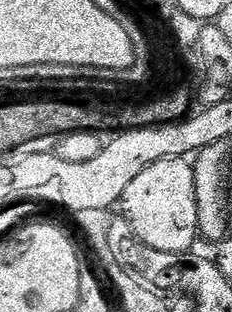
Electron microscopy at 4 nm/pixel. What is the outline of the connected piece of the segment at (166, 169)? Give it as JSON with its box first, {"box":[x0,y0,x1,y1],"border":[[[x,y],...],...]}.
{"box":[120,159,200,253],"border":[[[165,159],[156,161],[156,165],[148,165],[148,169],[124,189],[120,211],[135,237],[144,245],[164,253],[189,252],[193,248],[190,246],[200,239],[193,166],[186,159]]]}

